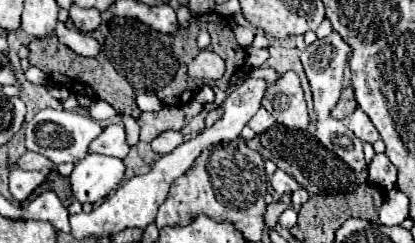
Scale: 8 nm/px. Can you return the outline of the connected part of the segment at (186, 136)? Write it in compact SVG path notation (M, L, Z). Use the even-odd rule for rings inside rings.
M168 131L168 133L162 133L160 137L156 137L150 145L152 145L152 151L158 153L158 155L168 155L172 153L178 145L198 137L202 131L194 131L194 133L178 133L178 131Z

